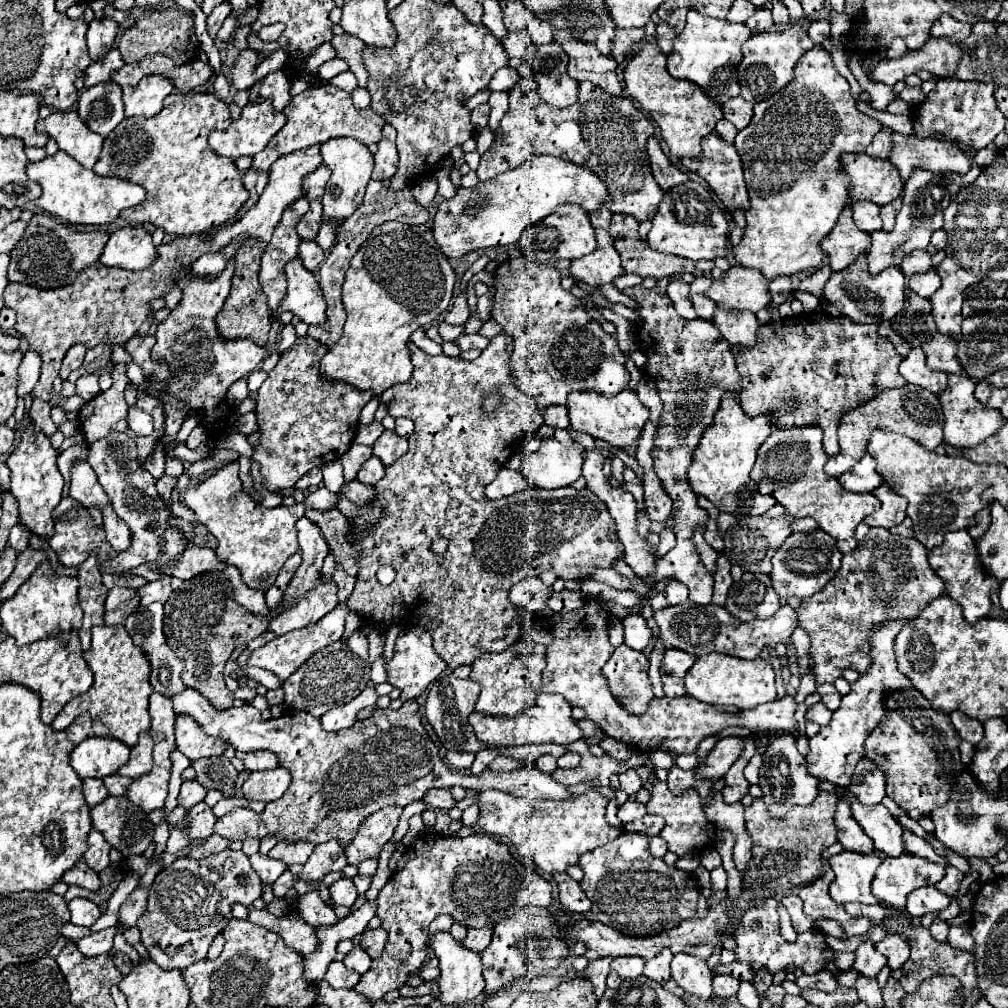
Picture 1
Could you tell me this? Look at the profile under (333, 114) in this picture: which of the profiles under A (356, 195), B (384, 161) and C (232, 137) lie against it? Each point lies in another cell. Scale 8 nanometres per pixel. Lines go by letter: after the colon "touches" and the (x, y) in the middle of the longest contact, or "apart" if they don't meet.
A: touches (345, 137)
B: touches (380, 133)
C: touches (273, 135)

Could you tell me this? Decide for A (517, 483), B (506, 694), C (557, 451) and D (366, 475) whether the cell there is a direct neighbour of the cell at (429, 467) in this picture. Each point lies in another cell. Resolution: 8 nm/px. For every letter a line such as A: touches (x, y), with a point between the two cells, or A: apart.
A: touches (504, 496)
B: touches (494, 652)
C: touches (550, 488)
D: touches (381, 477)

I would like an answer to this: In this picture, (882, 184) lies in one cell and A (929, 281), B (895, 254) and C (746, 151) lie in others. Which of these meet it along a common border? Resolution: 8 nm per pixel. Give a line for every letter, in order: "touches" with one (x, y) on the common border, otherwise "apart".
A: apart
B: touches (902, 188)
C: touches (848, 174)

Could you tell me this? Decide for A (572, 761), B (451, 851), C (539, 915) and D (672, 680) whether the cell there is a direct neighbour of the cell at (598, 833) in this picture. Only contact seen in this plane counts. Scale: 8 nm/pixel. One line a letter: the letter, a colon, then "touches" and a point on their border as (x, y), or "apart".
A: apart
B: touches (484, 833)
C: apart
D: apart

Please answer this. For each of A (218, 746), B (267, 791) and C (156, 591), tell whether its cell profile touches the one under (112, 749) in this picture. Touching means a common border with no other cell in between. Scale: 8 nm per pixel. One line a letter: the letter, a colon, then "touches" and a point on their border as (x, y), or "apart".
A: apart
B: apart
C: apart

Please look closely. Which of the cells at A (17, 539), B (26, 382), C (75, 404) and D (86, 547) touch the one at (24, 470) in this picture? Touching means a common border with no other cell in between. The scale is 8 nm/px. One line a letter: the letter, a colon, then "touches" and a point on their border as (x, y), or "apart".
A: touches (26, 527)
B: apart
C: apart
D: touches (53, 519)

